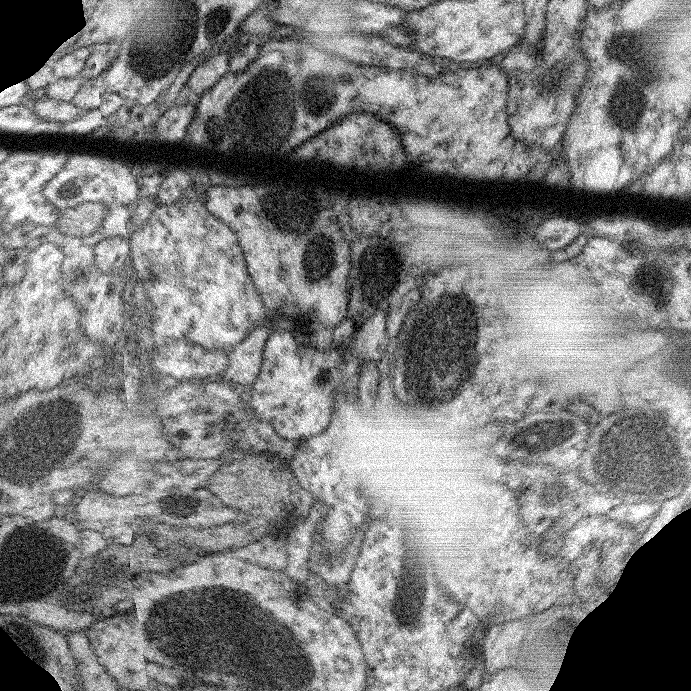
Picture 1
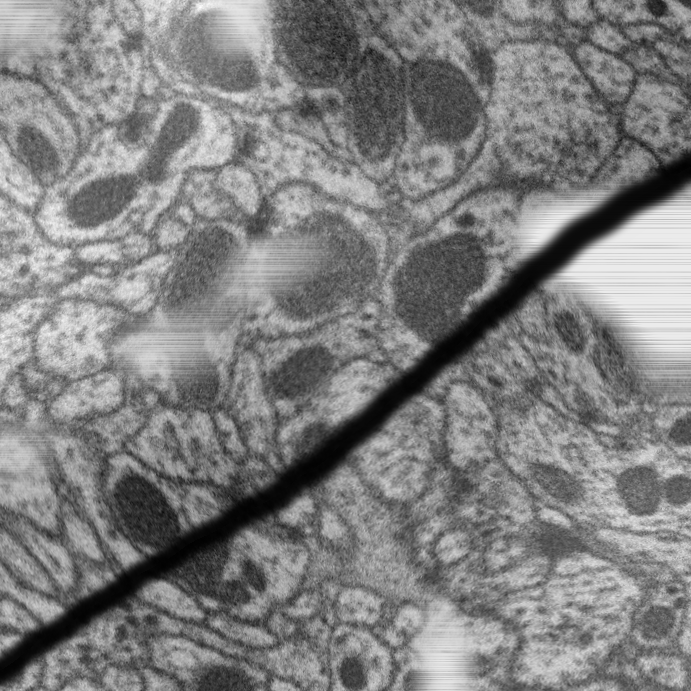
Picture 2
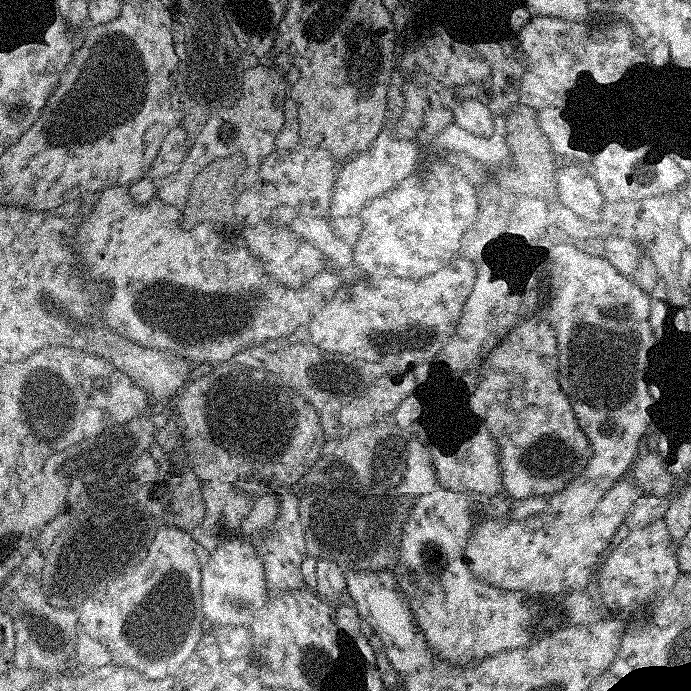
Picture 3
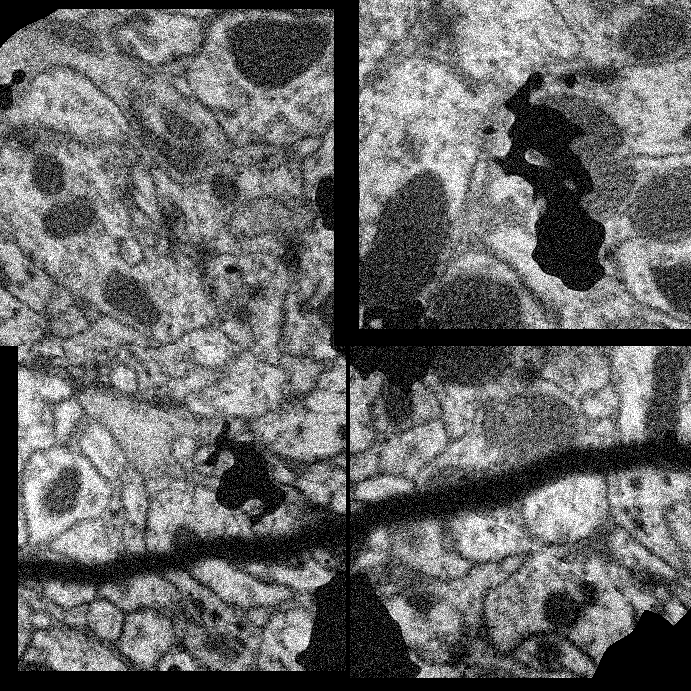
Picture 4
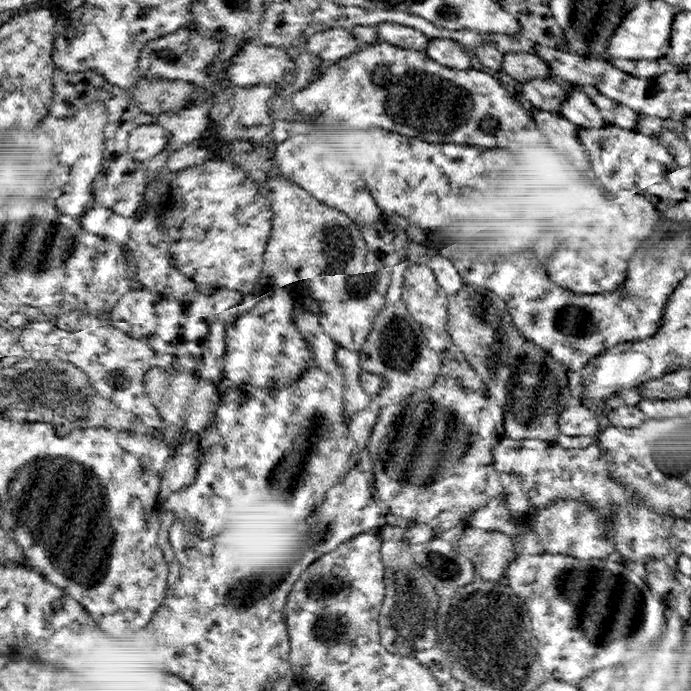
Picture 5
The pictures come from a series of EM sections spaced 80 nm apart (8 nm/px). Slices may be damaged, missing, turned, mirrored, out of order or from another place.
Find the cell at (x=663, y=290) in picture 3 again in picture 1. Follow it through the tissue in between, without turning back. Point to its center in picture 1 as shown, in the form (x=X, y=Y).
(x=204, y=76)

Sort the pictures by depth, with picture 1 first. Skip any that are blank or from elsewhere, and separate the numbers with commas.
1, 5, 3, 2, 4

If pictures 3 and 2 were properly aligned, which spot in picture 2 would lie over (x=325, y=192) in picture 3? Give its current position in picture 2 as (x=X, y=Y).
(x=483, y=387)

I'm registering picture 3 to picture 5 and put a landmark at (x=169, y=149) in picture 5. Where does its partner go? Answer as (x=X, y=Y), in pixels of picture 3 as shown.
(x=476, y=147)

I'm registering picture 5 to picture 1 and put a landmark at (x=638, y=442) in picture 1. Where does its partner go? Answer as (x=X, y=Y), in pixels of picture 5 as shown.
(x=493, y=623)

